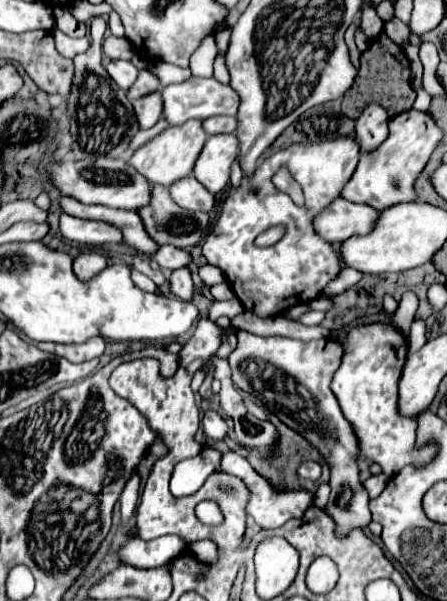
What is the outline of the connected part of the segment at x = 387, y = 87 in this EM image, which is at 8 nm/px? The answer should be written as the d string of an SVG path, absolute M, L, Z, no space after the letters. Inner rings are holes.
M388 36L382 38L382 46L372 44L372 42L374 40L370 40L368 48L360 54L360 74L358 74L354 86L344 94L344 100L342 100L342 112L354 120L362 114L362 110L368 104L384 106L386 112L390 114L390 118L410 110L414 104L414 90L410 88L410 82L408 82L410 62L408 62L402 46L392 42Z

